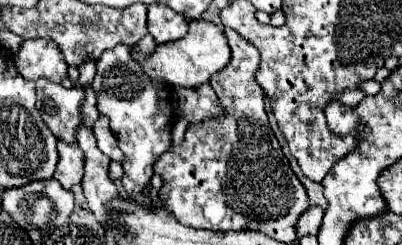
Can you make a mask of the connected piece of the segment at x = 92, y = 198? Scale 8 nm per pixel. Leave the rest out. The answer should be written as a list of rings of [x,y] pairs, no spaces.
[[[90,86],[86,88],[86,98],[84,98],[84,104],[82,104],[82,112],[84,112],[84,126],[78,130],[78,136],[76,136],[76,138],[78,138],[78,146],[84,150],[84,156],[86,156],[82,188],[84,188],[84,196],[86,196],[88,204],[90,204],[90,210],[94,212],[96,220],[98,220],[104,228],[108,228],[110,218],[116,220],[116,216],[112,216],[112,214],[108,212],[106,204],[110,204],[112,200],[120,200],[120,194],[118,194],[114,182],[112,182],[110,176],[108,176],[108,166],[110,166],[112,160],[110,160],[106,154],[102,154],[102,152],[98,150],[96,138],[94,138],[94,132],[92,132],[92,124],[94,124],[96,118],[98,118],[98,108],[96,108],[96,94],[94,94],[94,90],[92,90]]]

